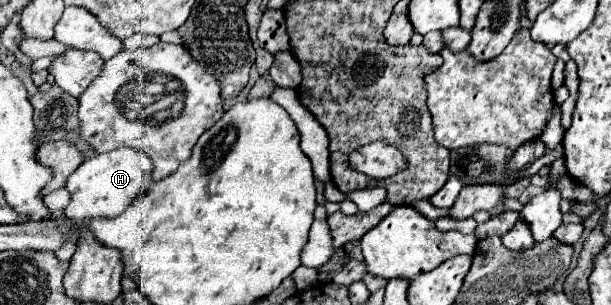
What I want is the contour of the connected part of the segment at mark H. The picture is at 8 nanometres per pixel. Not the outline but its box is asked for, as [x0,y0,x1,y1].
[65,148,151,220]

